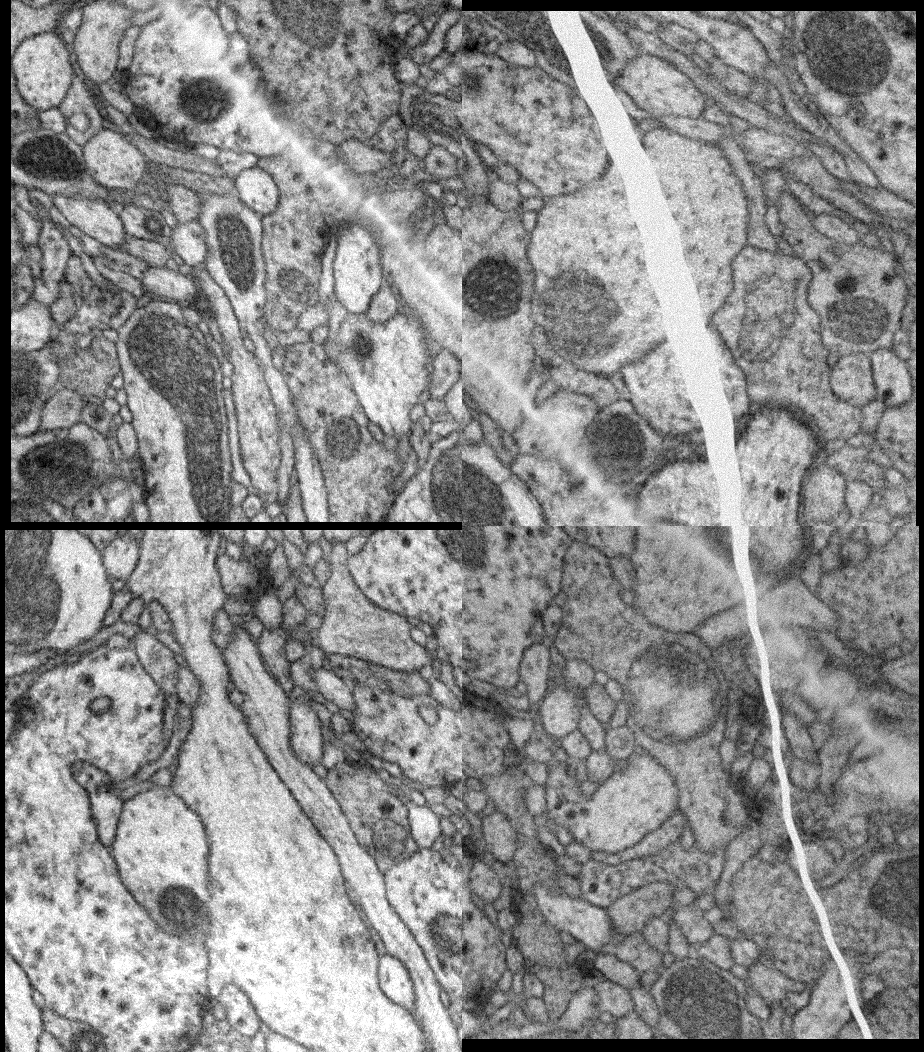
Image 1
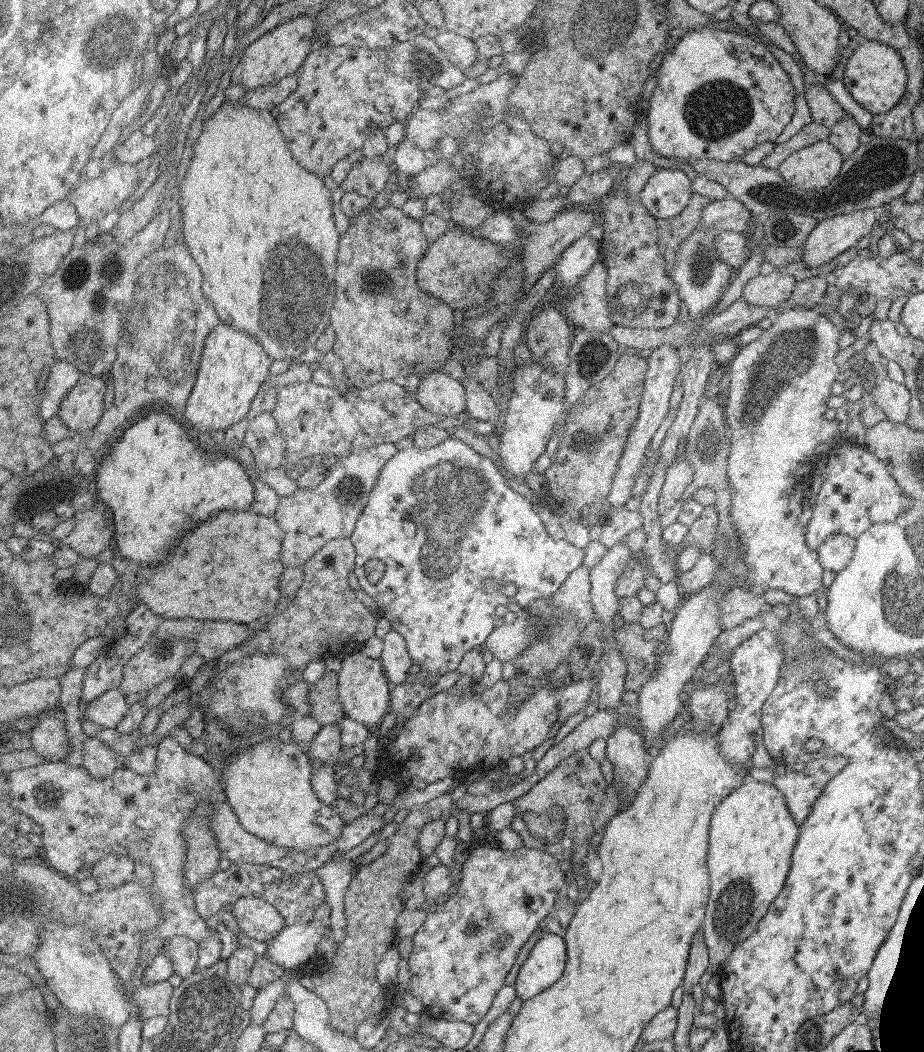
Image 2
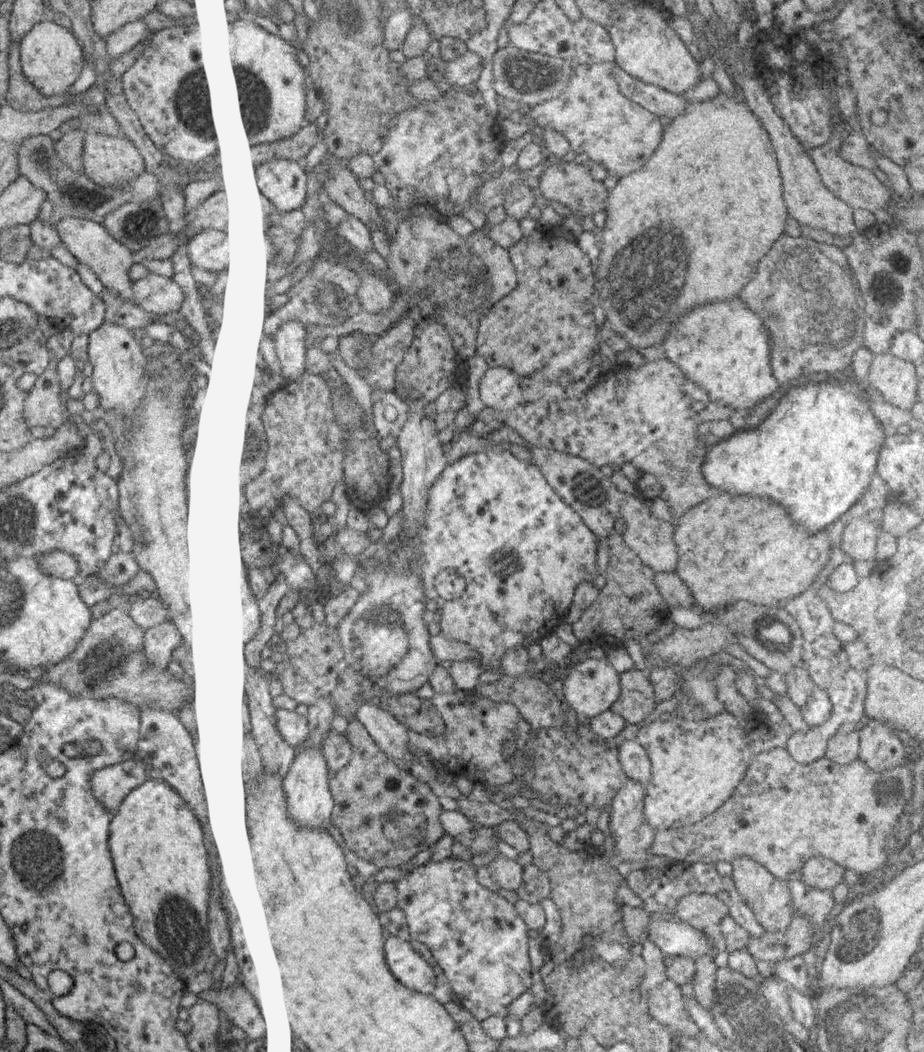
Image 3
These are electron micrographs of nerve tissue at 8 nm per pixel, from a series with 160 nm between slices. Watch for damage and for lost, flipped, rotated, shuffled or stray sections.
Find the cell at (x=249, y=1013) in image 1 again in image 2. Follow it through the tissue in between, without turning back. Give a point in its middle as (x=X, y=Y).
(x=697, y=962)

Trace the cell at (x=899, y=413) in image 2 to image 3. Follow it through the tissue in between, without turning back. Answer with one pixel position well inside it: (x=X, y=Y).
(x=44, y=409)

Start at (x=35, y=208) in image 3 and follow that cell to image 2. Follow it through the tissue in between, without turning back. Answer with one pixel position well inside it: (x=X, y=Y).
(x=921, y=224)

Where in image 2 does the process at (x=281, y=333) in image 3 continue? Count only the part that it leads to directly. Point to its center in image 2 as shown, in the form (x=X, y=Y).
(x=662, y=363)

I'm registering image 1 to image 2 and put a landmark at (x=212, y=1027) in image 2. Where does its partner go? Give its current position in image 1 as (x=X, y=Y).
(x=693, y=1017)

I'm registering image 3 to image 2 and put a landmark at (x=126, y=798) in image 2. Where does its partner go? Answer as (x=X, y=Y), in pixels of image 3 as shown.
(x=815, y=794)

